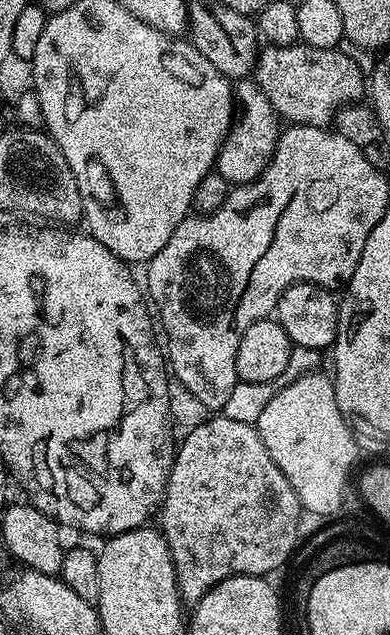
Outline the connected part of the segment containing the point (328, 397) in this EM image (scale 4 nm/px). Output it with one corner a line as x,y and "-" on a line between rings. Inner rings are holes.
312,374
300,379
293,386
288,386
269,399
264,406
262,416
254,424
262,436
262,444
266,444
266,452
270,452
270,460
278,464
282,476
290,480
294,492
298,496
301,507
312,514
339,515
339,505
342,503
342,494
350,486
348,477
357,469
356,436
352,427
342,416
336,399
336,387
331,377
322,378

